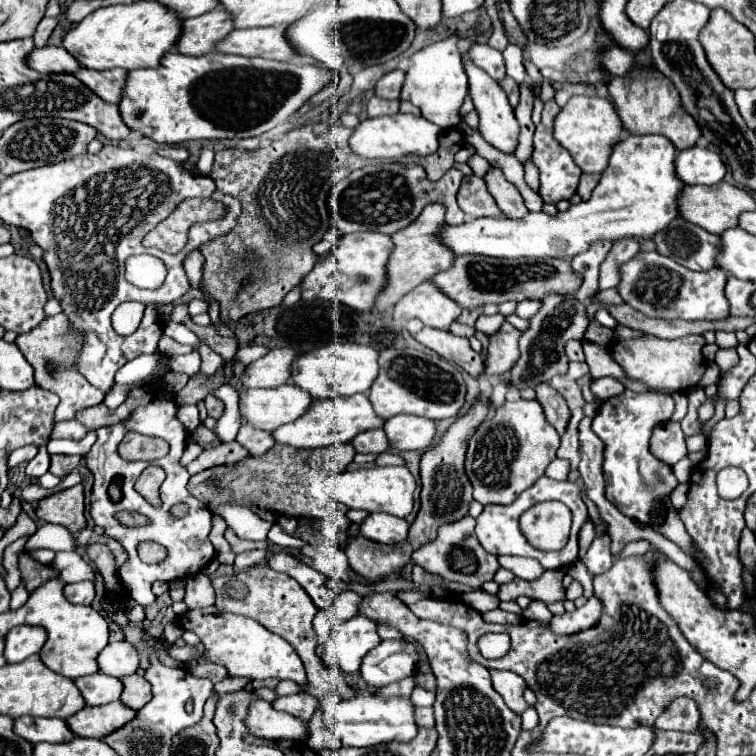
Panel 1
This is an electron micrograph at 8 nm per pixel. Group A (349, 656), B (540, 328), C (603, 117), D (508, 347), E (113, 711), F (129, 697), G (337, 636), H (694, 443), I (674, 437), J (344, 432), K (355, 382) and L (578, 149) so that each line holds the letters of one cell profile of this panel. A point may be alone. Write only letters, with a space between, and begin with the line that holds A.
A G
B
C L
D
E
F
H
I
J
K

